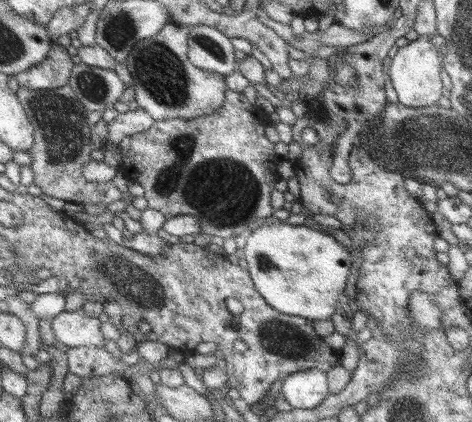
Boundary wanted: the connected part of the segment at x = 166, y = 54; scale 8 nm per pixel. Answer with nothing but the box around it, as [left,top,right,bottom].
[127,22,228,121]

